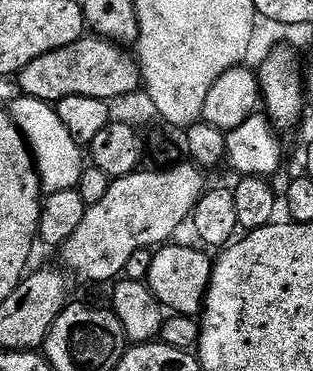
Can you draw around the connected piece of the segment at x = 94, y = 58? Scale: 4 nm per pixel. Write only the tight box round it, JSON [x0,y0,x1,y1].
[17,35,140,102]

